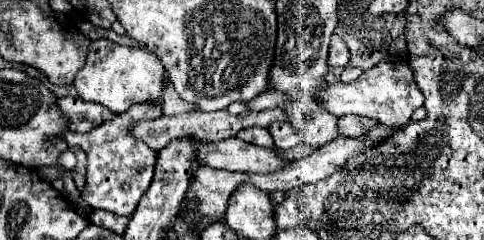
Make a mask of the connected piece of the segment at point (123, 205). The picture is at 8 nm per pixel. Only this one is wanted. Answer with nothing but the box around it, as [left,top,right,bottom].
[60,106,162,216]

